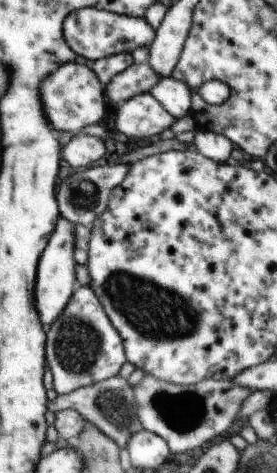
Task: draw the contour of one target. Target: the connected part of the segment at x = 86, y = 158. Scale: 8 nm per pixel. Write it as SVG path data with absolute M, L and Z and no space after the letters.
M88 134L74 135L62 148L62 158L74 168L89 167L92 162L99 164L105 153L105 142Z

